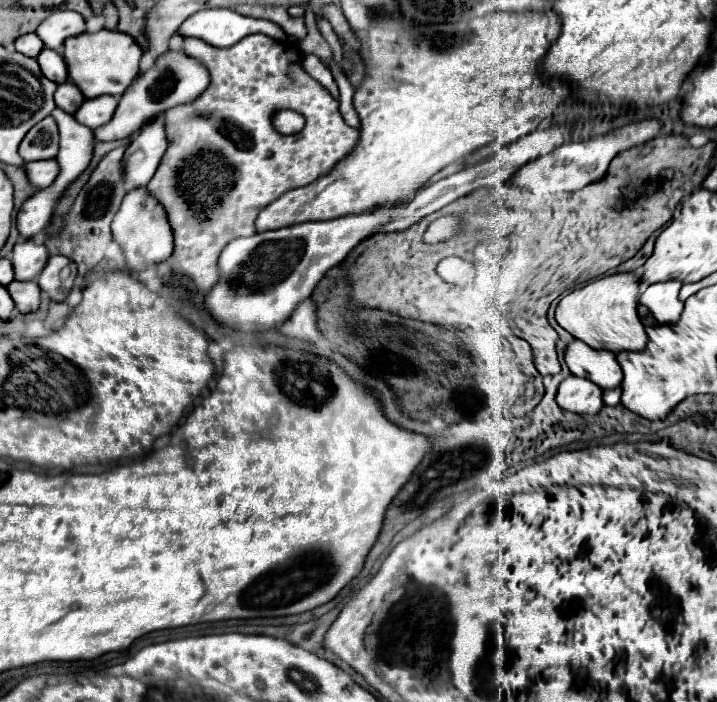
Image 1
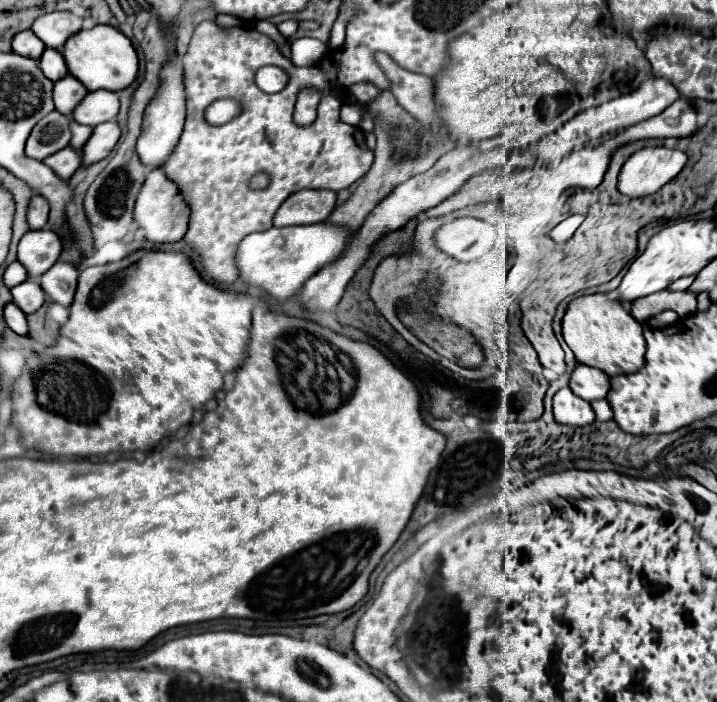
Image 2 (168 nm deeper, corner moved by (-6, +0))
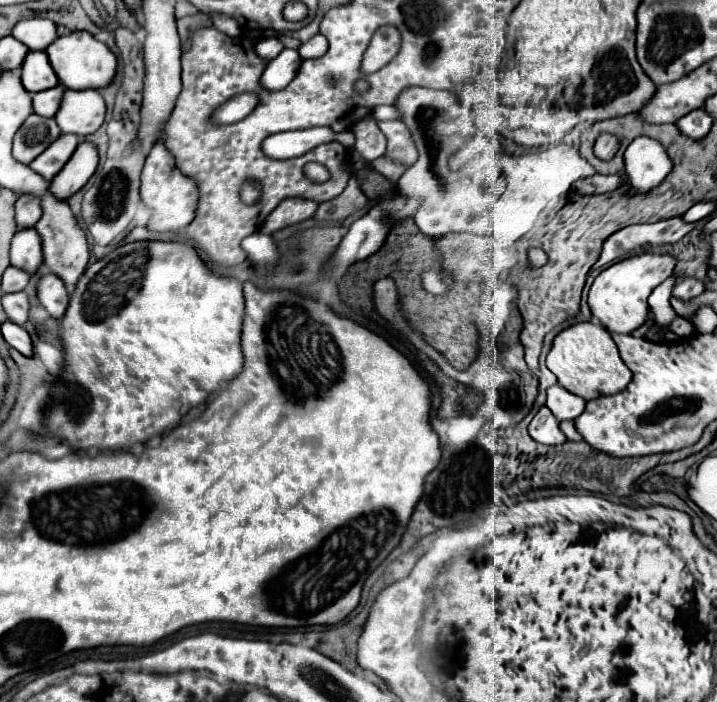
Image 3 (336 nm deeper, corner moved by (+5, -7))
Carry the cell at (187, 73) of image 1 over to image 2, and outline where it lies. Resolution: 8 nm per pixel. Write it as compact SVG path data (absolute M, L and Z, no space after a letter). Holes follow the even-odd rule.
M117 120L95 126L91 138L87 140L87 144L83 148L83 164L93 164L93 162L99 162L105 156L109 156L109 152L115 148L119 136L121 136L121 128L119 128Z

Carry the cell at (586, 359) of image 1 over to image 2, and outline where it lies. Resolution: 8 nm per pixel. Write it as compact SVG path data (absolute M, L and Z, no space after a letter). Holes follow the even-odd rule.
M577 364L577 368L571 374L569 388L583 400L593 402L607 396L607 390L611 390L611 378L605 372L599 372L599 368L591 368L587 364Z

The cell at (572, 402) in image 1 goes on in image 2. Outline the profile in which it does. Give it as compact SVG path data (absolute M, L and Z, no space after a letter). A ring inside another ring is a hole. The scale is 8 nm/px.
M563 388L553 396L553 412L555 420L569 426L587 426L595 420L595 412L587 400L579 400L573 396L571 388Z

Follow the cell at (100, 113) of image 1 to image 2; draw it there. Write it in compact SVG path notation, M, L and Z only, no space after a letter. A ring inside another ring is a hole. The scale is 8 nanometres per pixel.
M99 90L99 92L89 92L71 116L79 124L97 126L97 124L115 120L117 112L119 112L119 94Z

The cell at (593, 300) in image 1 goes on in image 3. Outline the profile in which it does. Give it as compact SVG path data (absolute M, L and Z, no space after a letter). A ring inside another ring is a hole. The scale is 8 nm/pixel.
M596 321L576 323L562 331L554 339L554 345L546 357L546 367L556 375L558 385L564 385L564 389L574 391L584 401L592 401L604 395L616 395L632 379L632 371L620 359L612 335Z

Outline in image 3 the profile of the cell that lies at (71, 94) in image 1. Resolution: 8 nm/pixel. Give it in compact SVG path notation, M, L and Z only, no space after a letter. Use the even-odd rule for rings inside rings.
M52 87L48 91L38 91L36 95L32 95L32 109L36 115L44 115L44 117L54 117L58 107L60 107L60 99L62 99L62 91L64 87Z

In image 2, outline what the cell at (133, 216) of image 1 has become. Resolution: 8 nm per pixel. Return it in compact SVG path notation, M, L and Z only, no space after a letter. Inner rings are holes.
M155 168L149 172L149 176L147 176L139 196L137 196L135 210L133 210L133 220L143 230L143 236L147 242L173 244L185 236L187 222L189 222L189 208L183 202L185 202L183 196L175 188L175 184L171 180L167 180L167 176L163 174L161 168Z

